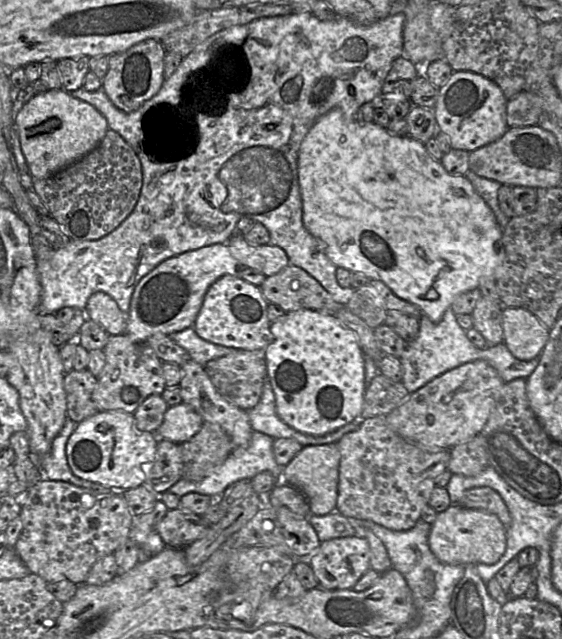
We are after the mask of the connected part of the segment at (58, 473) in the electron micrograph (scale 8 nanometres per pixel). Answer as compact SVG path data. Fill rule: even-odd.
M67 414L62 430L53 441L51 451L40 459L40 469L44 479L65 481L79 487L83 485L90 487L91 481L76 476L67 460L67 442L78 424Z

